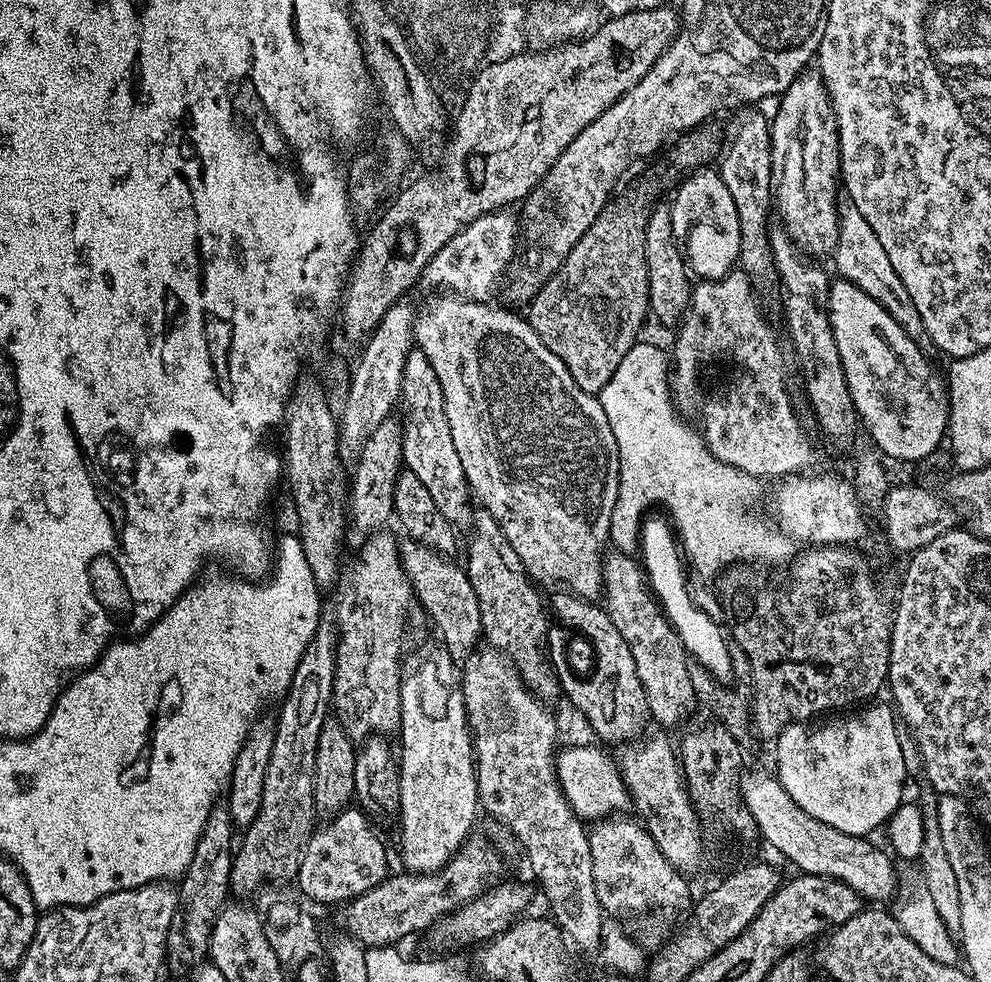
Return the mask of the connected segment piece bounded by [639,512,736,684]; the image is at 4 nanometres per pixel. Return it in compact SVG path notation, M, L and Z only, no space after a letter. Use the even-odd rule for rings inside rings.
M654 513L645 515L641 521L640 528L639 551L640 555L642 554L640 560L645 570L649 587L656 597L657 603L663 609L664 616L672 622L672 626L678 633L685 652L700 665L704 666L721 683L731 683L730 680L736 674L736 669L731 664L730 644L725 631L723 634L721 623L704 614L702 610L698 610L689 599L685 586L687 573L682 566L684 560L675 529L671 521L663 513Z

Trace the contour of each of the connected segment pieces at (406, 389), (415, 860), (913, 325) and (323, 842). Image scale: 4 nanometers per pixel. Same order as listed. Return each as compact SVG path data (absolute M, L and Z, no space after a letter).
M412 350L405 360L403 380L401 382L400 395L402 404L408 407L408 413L402 419L402 454L404 455L403 467L416 475L418 482L430 490L430 498L434 498L434 506L453 526L467 525L473 519L473 505L468 505L470 501L470 489L468 479L462 470L462 461L458 459L458 450L454 450L454 438L450 435L450 422L446 422L444 413L444 403L442 402L442 388L438 386L438 378L434 374L434 366L419 350Z
M439 643L428 644L417 652L412 652L403 657L402 671L400 673L400 748L398 744L398 763L400 765L400 856L409 873L436 872L464 845L473 831L472 823L476 820L476 812L481 811L480 795L478 794L478 782L476 781L476 761L474 759L474 737L468 726L468 711L464 705L464 686L461 673L458 671L457 661L452 659L448 649Z
M844 202L838 208L840 214L840 225L838 226L838 242L836 249L830 257L831 263L836 263L839 279L849 280L858 290L870 294L886 314L894 318L906 330L906 334L916 345L925 350L932 348L932 339L926 334L922 318L914 306L914 300L906 291L906 286L902 286L902 278L898 278L898 272L894 266L890 266L890 258L886 255L886 250L882 250L882 242L874 235L874 230L870 230L870 224L851 202Z
M349 806L314 830L300 862L296 884L299 893L318 904L341 904L368 893L390 874L386 850L368 822L369 817L356 806Z

